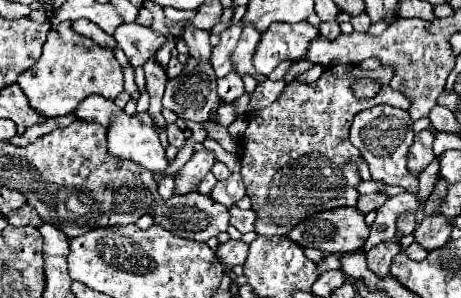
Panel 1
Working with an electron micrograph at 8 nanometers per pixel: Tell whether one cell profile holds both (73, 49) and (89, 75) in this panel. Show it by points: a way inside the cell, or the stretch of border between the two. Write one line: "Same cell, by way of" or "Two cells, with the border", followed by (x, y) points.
Same cell, by way of (81, 62)

